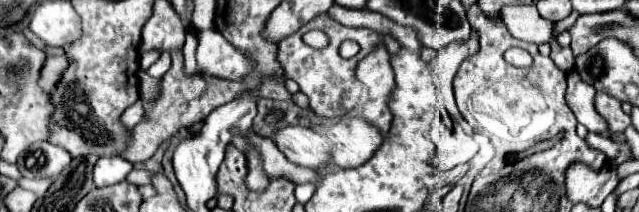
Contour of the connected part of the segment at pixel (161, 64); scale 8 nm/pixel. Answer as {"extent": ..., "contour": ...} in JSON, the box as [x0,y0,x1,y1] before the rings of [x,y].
{"extent":[147,55,171,77],"contour":[[[161,55],[159,61],[147,69],[147,73],[153,75],[153,77],[161,77],[161,75],[165,75],[165,71],[169,71],[169,67],[171,67],[171,57],[169,55]]]}

